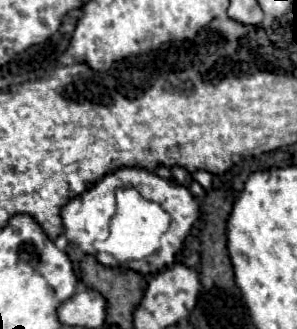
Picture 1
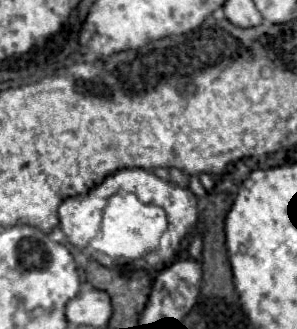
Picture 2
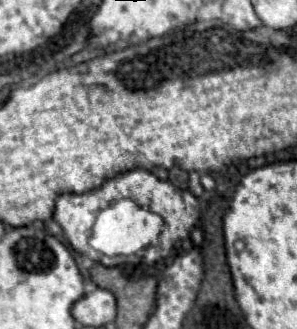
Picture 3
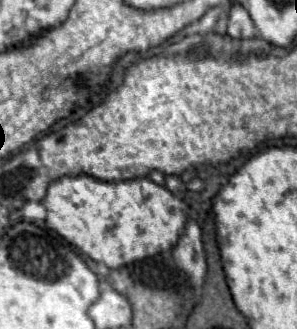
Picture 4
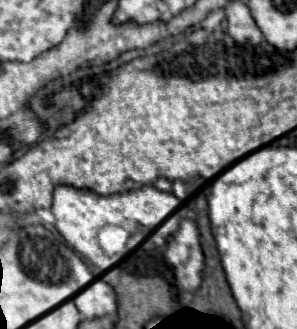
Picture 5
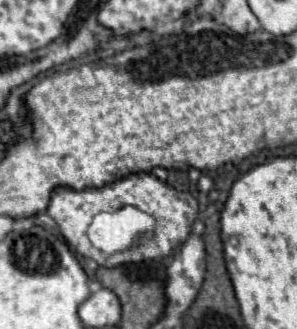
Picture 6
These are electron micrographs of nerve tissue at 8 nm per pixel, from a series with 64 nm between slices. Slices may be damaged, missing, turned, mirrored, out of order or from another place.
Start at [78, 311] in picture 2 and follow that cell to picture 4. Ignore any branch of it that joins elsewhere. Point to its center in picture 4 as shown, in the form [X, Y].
[112, 311]

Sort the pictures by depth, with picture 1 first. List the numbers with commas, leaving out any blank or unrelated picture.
1, 2, 3, 6, 5, 4

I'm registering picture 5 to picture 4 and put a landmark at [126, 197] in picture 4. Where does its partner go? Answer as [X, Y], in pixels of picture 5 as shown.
[130, 208]

